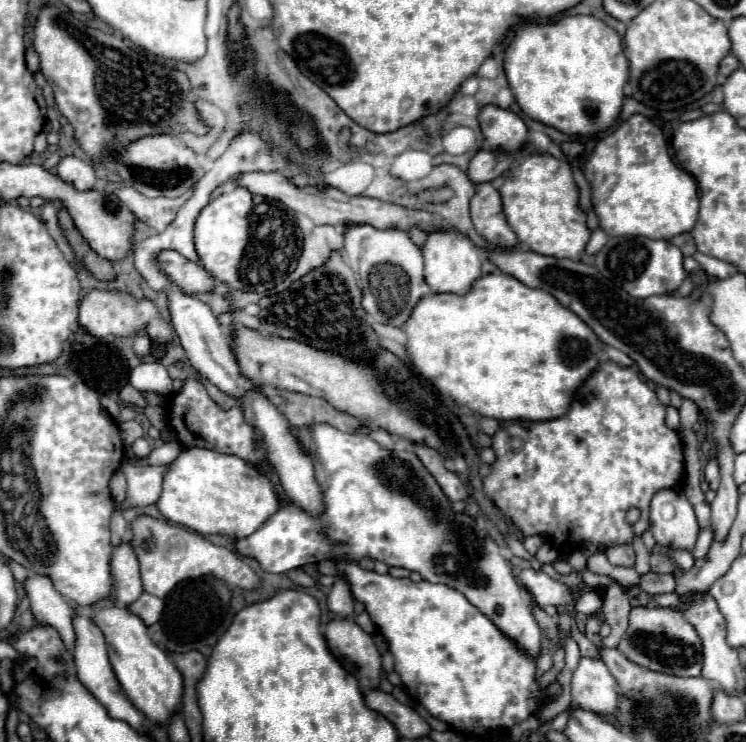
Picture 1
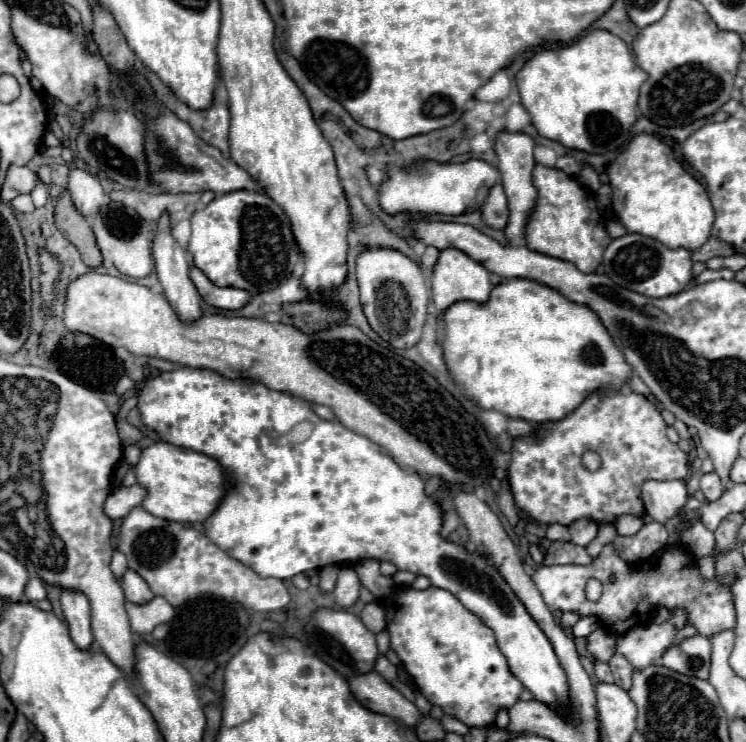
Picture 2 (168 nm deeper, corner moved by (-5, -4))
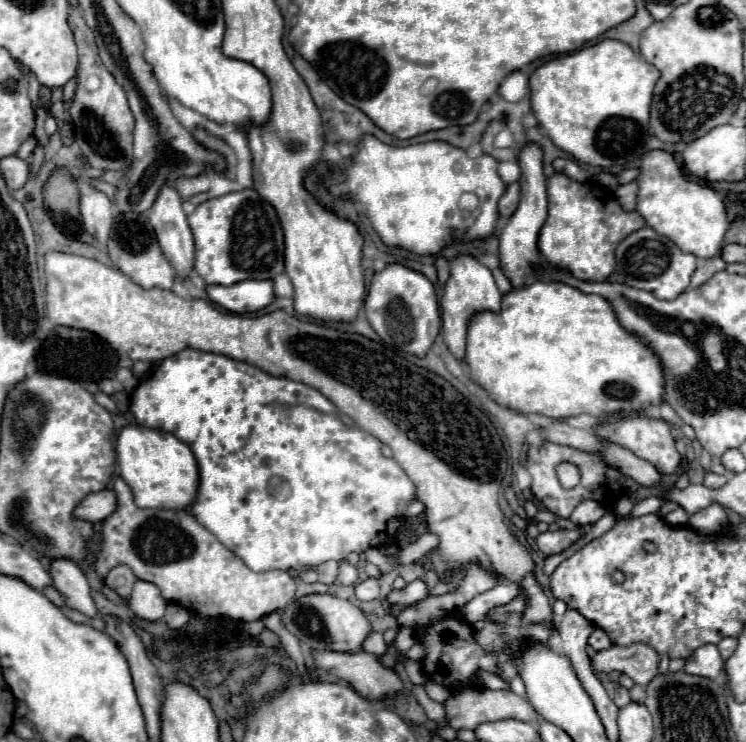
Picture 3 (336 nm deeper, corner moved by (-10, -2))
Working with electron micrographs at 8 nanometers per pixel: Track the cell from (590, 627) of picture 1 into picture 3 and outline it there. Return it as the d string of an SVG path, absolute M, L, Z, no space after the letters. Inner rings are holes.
M596 628L596 630L590 634L588 644L590 644L594 650L606 650L606 648L612 646L612 642L610 642L608 636L606 636L606 632L600 630L600 628Z

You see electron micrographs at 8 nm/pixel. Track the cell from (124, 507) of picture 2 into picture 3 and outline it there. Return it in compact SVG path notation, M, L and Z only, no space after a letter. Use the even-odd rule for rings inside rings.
M102 490L94 494L86 494L82 502L74 508L74 518L82 518L88 522L102 522L116 510L116 494L112 490Z

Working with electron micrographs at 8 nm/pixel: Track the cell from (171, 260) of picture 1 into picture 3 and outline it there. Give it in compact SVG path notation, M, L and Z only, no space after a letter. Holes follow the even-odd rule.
M246 280L232 286L206 286L212 302L234 314L250 314L266 308L274 300L272 280Z

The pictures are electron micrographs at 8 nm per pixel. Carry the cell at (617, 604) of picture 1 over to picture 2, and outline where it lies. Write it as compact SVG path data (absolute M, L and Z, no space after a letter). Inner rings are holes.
M615 654L615 656L609 660L609 664L611 664L613 680L615 680L621 688L629 690L629 688L631 688L631 672L633 672L633 666L631 666L631 664L625 660L625 656L621 656L621 654Z

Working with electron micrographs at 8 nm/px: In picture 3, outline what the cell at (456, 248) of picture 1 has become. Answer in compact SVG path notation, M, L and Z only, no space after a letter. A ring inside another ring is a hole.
M458 256L454 262L450 262L450 280L444 286L440 306L442 306L442 322L444 322L442 324L442 336L444 336L448 350L454 354L456 360L464 362L466 330L468 330L468 322L472 320L472 316L478 312L484 312L484 310L498 312L500 300L502 300L502 294L496 288L494 276L482 262L478 262L472 256Z

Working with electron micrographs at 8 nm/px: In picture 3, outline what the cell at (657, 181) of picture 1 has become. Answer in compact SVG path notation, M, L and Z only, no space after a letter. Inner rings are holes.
M664 150L648 152L642 160L638 186L636 210L646 218L650 228L658 234L666 234L682 252L690 252L698 258L712 258L722 250L724 234L730 224L722 196L708 186L686 180L672 154Z

